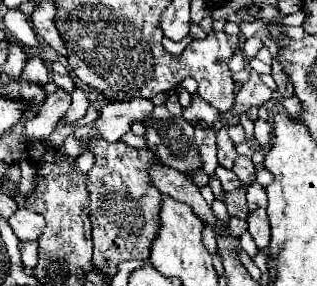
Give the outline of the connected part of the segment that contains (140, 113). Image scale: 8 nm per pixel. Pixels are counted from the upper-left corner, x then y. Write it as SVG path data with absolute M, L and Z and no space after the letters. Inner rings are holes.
M133 99L133 101L113 101L113 103L107 103L101 107L101 117L75 131L75 137L79 141L87 141L87 137L91 135L91 127L99 129L101 138L106 141L115 142L118 141L125 133L129 132L131 125L137 123L137 121L147 121L147 115L149 111L153 111L153 101L149 99Z

